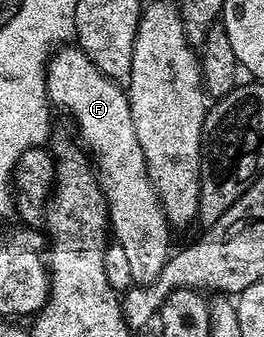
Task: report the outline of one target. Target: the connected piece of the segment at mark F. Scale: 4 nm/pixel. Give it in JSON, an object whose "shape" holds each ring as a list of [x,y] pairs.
{"shape":[[[76,44],[61,46],[48,59],[44,80],[49,103],[53,107],[61,106],[72,117],[84,141],[83,149],[94,159],[96,179],[100,182],[100,191],[104,193],[104,202],[108,206],[110,234],[126,252],[133,283],[137,286],[150,284],[162,272],[173,246],[172,238],[168,235],[168,221],[146,172],[142,146],[134,133],[127,93],[102,73]]]}

